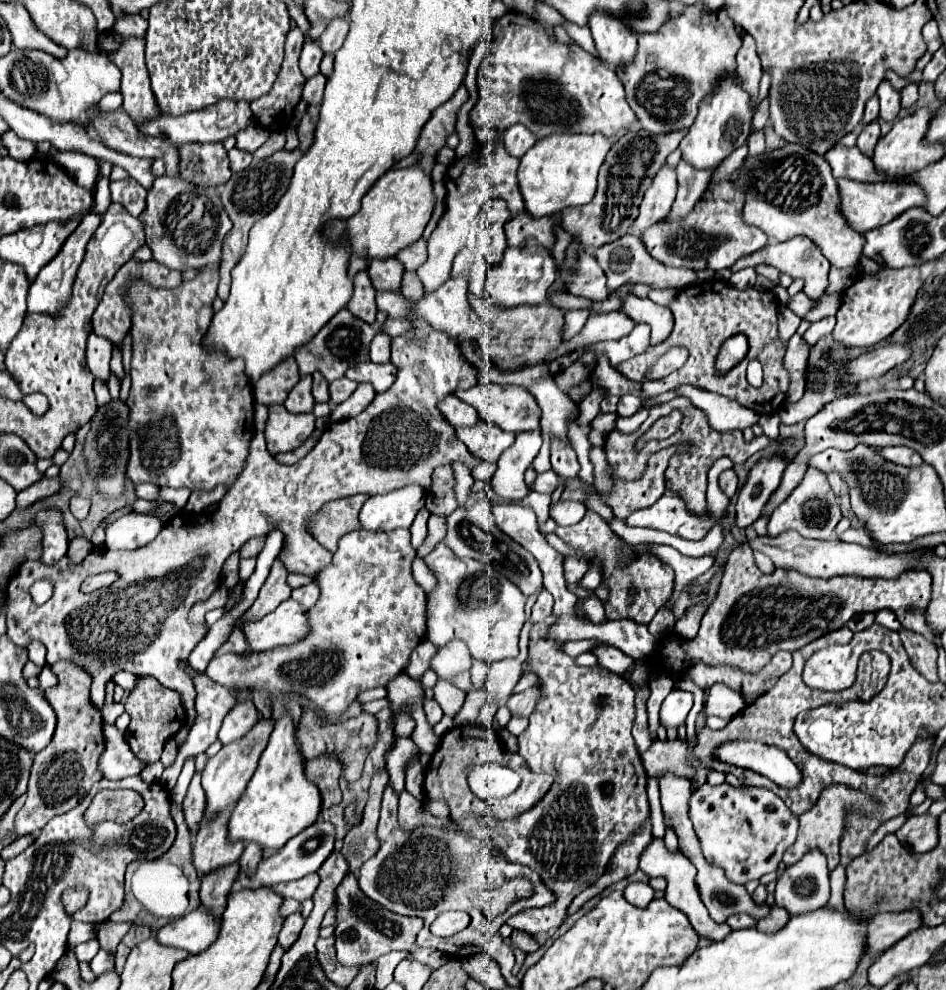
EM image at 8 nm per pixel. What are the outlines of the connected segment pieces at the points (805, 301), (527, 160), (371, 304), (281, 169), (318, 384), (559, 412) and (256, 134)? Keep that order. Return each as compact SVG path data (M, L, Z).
M798 292L796 296L790 296L788 302L786 302L786 308L790 308L790 310L792 310L796 316L800 316L800 318L804 318L806 312L808 312L812 306L816 306L816 302L810 300L804 292Z
M554 134L538 140L522 158L518 168L520 192L526 210L534 218L554 216L570 206L588 204L596 194L598 170L614 144L612 138L596 134Z
M362 270L354 276L354 296L348 302L348 310L350 314L354 314L356 318L360 318L366 324L374 324L376 318L376 302L374 302L376 290L368 278L368 272Z
M280 150L276 154L272 154L270 158L266 160L254 160L252 166L248 166L244 172L240 174L234 174L220 190L220 198L222 198L222 204L232 220L232 230L226 234L224 238L224 246L222 246L222 264L220 264L220 284L218 284L218 296L222 300L228 298L228 292L230 292L230 270L238 264L238 260L242 258L244 254L244 246L246 246L246 240L248 240L248 230L250 226L266 216L276 204L278 200L282 198L282 192L286 192L286 186L292 178L292 170L294 170L294 164L298 162L298 158L302 156L300 150L294 150L294 152L286 152L286 150Z
M314 372L312 375L312 396L316 402L328 402L330 396L328 396L328 386L326 386L326 380L322 378L320 372Z
M536 364L536 366L528 366L528 368L518 368L518 370L512 370L512 372L502 372L493 367L488 372L482 372L478 370L478 383L479 384L515 384L528 388L540 410L542 410L542 418L540 418L540 426L542 426L542 438L544 438L544 444L538 452L538 456L534 458L532 462L532 468L536 470L536 474L542 474L546 470L550 470L550 434L554 434L556 438L568 442L568 436L566 436L566 430L568 430L568 420L572 416L572 410L576 408L576 404L566 396L562 394L562 390L558 390L558 386L554 386L554 380L546 374L546 364Z
M250 126L244 132L238 132L238 136L236 136L236 148L254 154L266 140L268 140L268 134L264 134L262 128Z

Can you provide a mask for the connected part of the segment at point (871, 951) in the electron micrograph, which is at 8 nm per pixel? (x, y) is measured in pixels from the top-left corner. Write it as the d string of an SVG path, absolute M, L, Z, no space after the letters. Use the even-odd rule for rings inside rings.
M902 910L902 912L884 912L874 916L868 924L868 940L866 940L866 956L876 956L886 948L894 946L898 940L908 936L910 932L922 926L922 916L918 910Z

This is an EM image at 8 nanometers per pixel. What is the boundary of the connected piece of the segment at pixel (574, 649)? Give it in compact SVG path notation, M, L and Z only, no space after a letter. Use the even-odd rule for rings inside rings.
M572 640L572 642L564 642L562 650L564 650L568 656L576 658L576 656L580 656L580 654L584 654L584 652L592 652L596 646L602 646L602 644L604 644L604 642L594 642L594 640Z

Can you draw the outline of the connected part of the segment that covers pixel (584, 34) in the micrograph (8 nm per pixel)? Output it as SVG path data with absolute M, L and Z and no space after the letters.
M566 20L564 28L567 31L568 35L585 51L596 58L600 58L595 48L594 41L588 26L580 27Z

